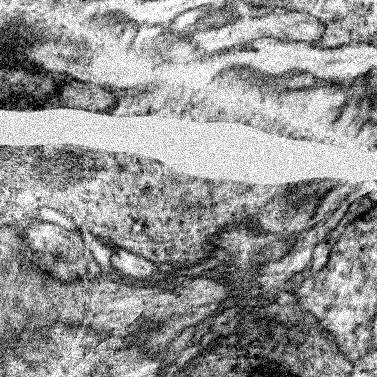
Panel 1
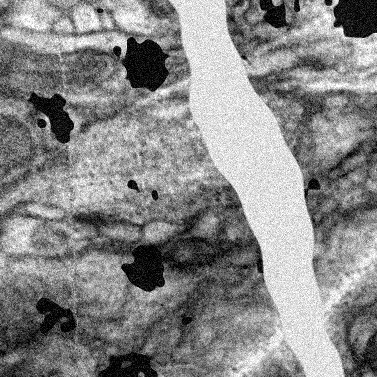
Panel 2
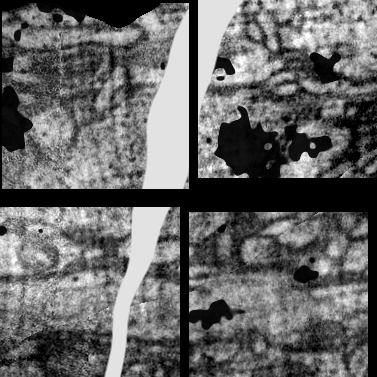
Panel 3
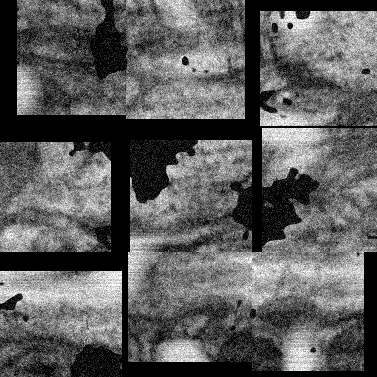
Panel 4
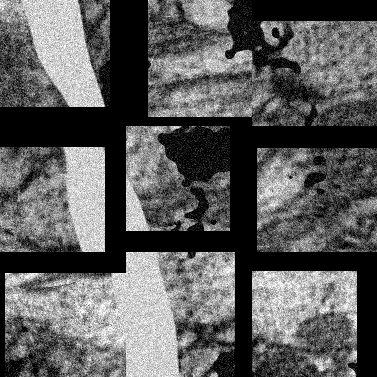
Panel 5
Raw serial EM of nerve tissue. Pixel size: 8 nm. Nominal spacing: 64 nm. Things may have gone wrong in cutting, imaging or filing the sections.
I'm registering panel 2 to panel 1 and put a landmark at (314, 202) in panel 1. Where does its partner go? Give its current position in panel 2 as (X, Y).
(339, 173)

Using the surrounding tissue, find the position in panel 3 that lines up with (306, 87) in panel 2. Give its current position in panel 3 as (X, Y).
(306, 91)

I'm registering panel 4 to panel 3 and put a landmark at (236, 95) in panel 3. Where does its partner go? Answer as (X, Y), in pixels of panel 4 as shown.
(219, 85)

